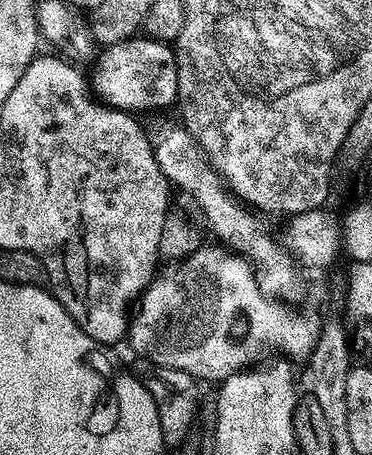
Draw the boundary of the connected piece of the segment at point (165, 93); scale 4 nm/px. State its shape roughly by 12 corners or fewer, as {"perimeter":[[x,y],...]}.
{"perimeter":[[136,36],[102,51],[93,90],[140,112],[179,97],[168,43]]}

